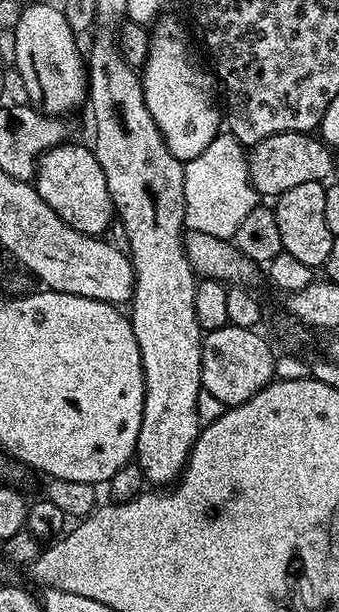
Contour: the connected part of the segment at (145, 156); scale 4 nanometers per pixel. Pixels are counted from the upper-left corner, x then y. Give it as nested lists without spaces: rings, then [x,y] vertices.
[[[96,30],[94,32],[94,35],[96,35],[95,40],[91,43],[91,52],[88,50],[85,55],[85,63],[89,68],[89,74],[87,76],[87,98],[89,100],[89,108],[91,107],[91,119],[95,122],[95,143],[93,142],[93,150],[97,157],[97,161],[101,165],[101,169],[105,169],[105,181],[109,184],[109,193],[111,194],[111,200],[115,206],[115,214],[118,222],[123,222],[123,227],[127,230],[128,244],[126,243],[126,246],[129,248],[131,264],[135,266],[135,292],[131,295],[129,318],[131,321],[131,328],[133,329],[133,337],[137,337],[137,345],[139,346],[141,361],[143,362],[143,380],[145,381],[145,389],[143,390],[143,416],[141,417],[141,429],[137,433],[137,445],[135,446],[134,458],[137,460],[139,467],[143,470],[143,475],[148,484],[171,485],[183,474],[183,469],[187,465],[187,458],[191,456],[191,450],[199,436],[201,424],[199,421],[199,414],[197,413],[197,401],[199,400],[200,391],[203,390],[203,378],[201,377],[201,349],[203,348],[203,337],[205,333],[199,328],[197,313],[193,307],[197,276],[195,270],[191,267],[191,262],[187,256],[187,250],[183,247],[186,221],[185,177],[183,176],[184,164],[165,145],[165,141],[161,137],[161,133],[157,129],[157,125],[153,121],[149,109],[145,105],[143,80],[140,72],[136,70],[136,68],[129,66],[125,61],[125,57],[119,48],[116,32],[114,30],[98,31],[99,30]]]

